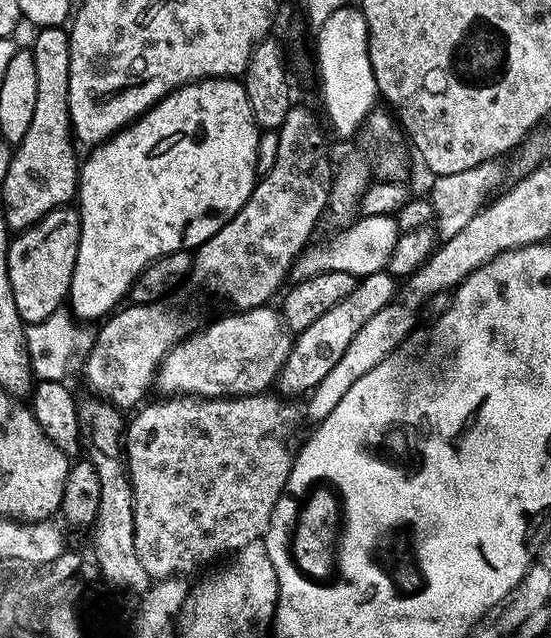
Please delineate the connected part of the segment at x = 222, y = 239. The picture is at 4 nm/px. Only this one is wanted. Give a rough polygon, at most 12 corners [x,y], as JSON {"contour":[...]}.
{"contour":[[306,107],[241,210],[195,249],[178,298],[269,303],[322,212],[334,168]]}

